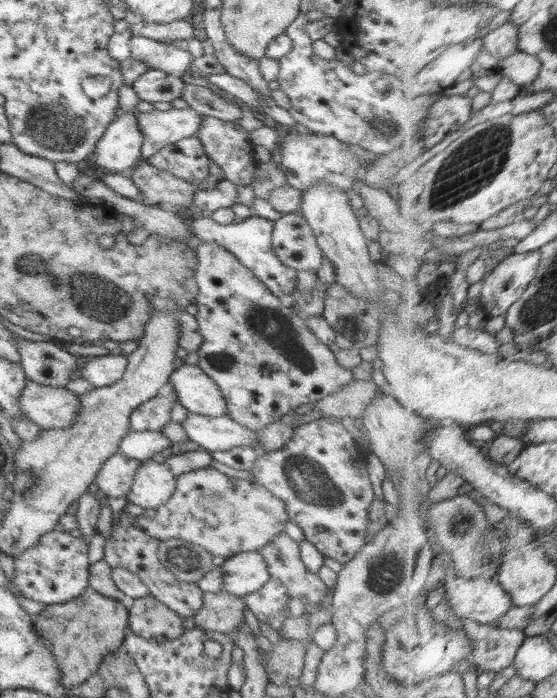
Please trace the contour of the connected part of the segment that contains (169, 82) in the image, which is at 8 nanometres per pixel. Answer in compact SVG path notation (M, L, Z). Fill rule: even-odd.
M146 69L146 72L134 81L133 89L144 102L172 102L181 98L184 82L181 77L162 70Z

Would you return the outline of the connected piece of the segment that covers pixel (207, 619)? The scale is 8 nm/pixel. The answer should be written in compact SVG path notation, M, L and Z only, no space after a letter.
M224 591L202 593L202 607L193 616L195 626L202 630L230 634L245 623L245 604L240 596Z

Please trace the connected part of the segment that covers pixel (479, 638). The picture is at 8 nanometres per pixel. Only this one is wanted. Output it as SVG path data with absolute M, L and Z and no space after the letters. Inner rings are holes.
M468 620L464 628L476 647L470 662L480 673L499 673L515 665L518 652L528 638L524 630L506 629L504 626L482 624L476 620Z

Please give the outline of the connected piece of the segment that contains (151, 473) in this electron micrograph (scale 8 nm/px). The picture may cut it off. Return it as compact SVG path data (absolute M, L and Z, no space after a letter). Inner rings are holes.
M149 459L138 467L126 498L129 504L138 504L144 509L156 508L166 503L175 490L176 476L166 462Z

